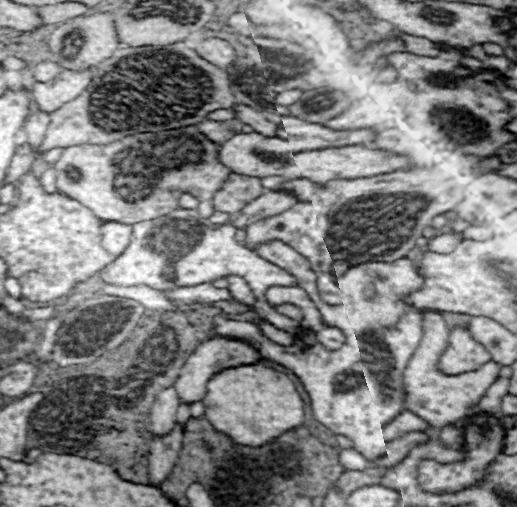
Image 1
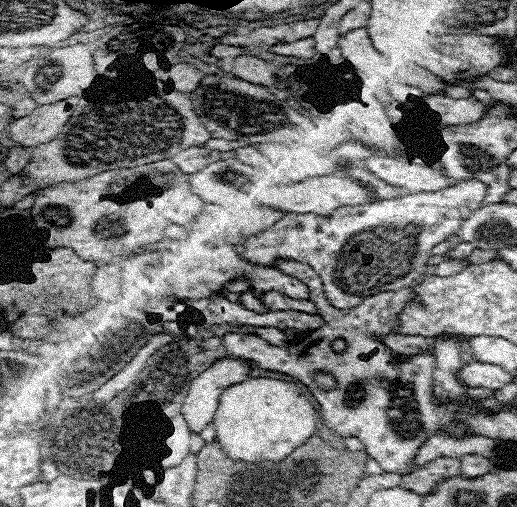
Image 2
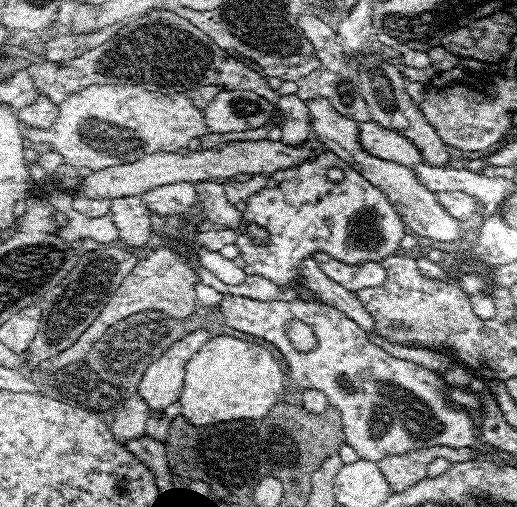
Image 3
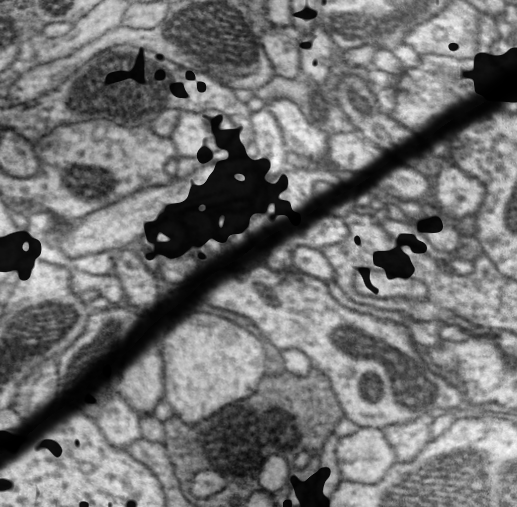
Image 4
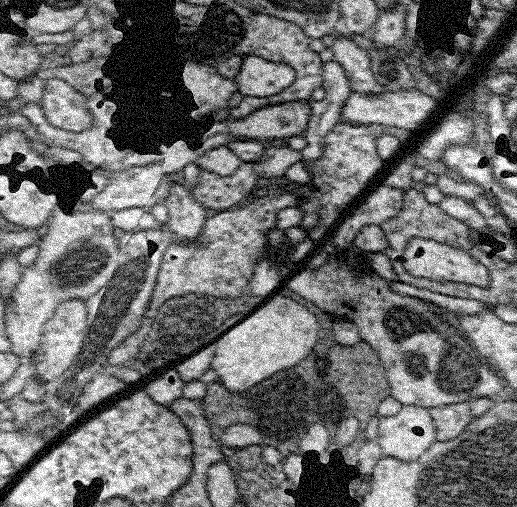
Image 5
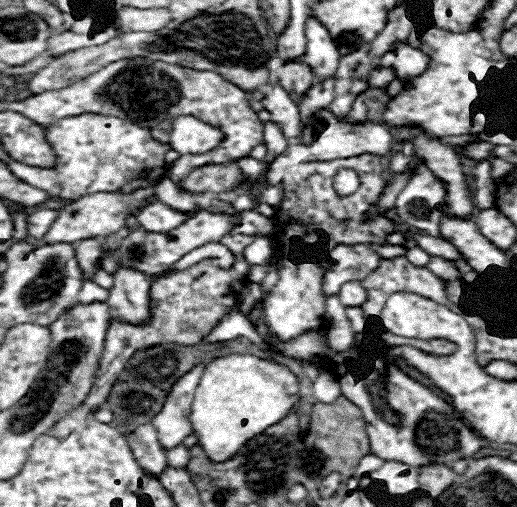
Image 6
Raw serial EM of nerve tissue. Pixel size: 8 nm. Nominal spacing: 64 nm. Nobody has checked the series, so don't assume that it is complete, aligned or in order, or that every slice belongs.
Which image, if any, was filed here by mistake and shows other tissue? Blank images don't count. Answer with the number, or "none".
none

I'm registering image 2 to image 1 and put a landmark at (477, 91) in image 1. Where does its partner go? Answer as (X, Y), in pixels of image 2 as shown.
(488, 122)

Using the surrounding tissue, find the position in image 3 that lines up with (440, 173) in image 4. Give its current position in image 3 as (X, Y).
(482, 227)

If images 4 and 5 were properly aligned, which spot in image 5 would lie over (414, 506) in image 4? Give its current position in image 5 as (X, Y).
(447, 479)

